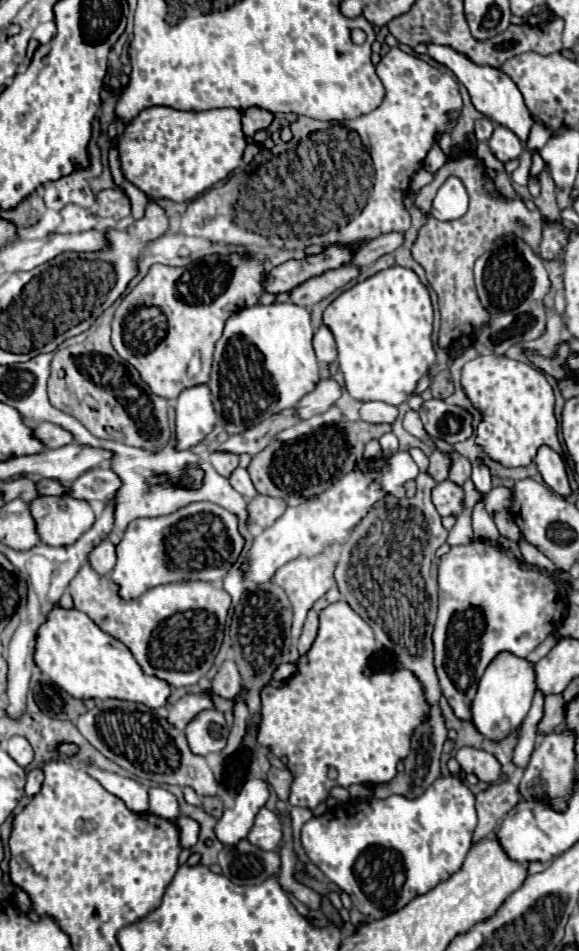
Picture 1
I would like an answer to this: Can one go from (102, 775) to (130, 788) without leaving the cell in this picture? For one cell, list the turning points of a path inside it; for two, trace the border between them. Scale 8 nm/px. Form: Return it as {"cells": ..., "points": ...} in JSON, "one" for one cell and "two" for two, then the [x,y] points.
{"cells":"one","points":[[122,791]]}

